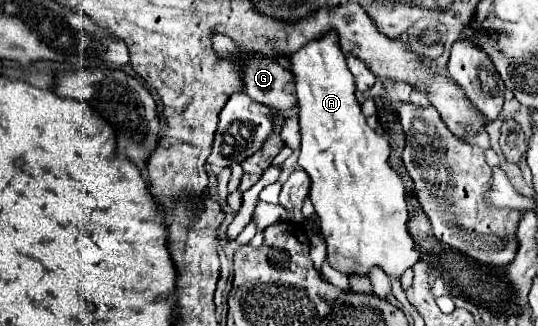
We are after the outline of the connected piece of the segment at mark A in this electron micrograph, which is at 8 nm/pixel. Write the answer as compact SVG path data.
M329 30L323 38L307 42L301 50L289 56L291 74L297 94L299 126L301 126L301 154L299 166L311 178L309 198L315 206L317 222L327 242L327 258L333 268L351 274L369 274L373 264L381 266L389 276L401 276L419 260L415 242L407 230L407 204L405 186L397 172L389 166L391 146L385 138L377 136L373 128L365 122L361 106L355 98L355 78L347 68L345 52L339 46L339 36Z

